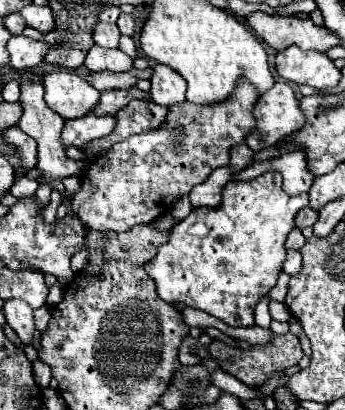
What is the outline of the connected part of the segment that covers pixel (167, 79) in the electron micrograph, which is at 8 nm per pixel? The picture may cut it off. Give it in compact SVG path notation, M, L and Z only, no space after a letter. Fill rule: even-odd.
M155 66L153 78L151 78L151 100L161 106L173 106L185 102L185 90L187 82L175 72L169 70L169 66Z

